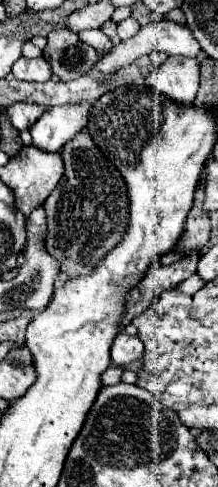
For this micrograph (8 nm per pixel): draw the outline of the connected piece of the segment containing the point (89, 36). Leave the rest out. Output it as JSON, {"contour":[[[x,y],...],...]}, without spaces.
{"contour":[[[85,29],[79,33],[81,41],[91,45],[95,51],[101,51],[101,47],[113,47],[111,39],[101,31],[101,29]]]}

